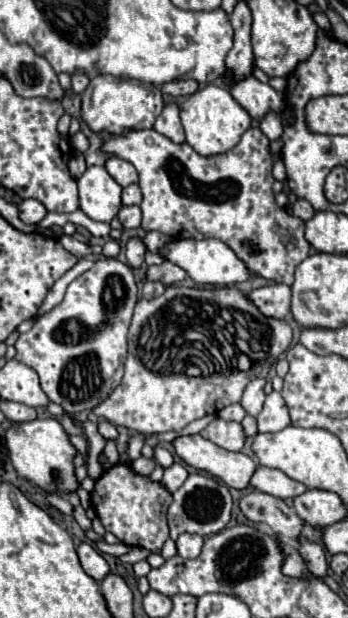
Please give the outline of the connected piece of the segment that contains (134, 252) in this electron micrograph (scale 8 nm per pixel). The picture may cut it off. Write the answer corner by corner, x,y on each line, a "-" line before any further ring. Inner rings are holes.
130,239
128,245
126,245
126,259
128,259
128,265
132,269
138,269
142,263
144,263
144,255
146,255
146,247
140,239

